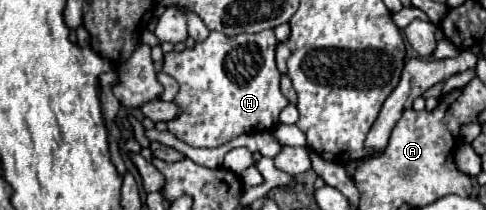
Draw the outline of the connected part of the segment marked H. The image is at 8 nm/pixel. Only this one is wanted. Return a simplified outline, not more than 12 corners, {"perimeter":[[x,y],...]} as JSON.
{"perimeter":[[273,30],[165,54],[169,132],[215,148],[277,126]]}

